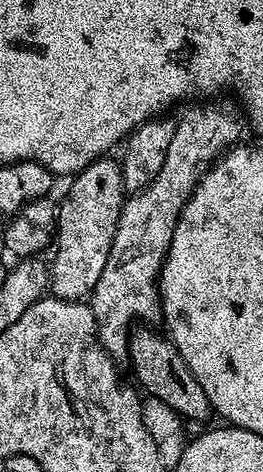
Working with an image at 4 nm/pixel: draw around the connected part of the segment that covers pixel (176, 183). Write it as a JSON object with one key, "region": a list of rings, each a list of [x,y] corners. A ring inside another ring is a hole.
{"region":[[[217,100],[202,102],[205,102],[202,106],[186,105],[181,118],[176,119],[175,136],[171,136],[159,176],[155,176],[151,184],[142,190],[130,193],[121,205],[115,240],[111,240],[111,256],[107,256],[103,276],[99,276],[99,284],[95,284],[91,295],[97,338],[114,360],[128,355],[129,335],[134,327],[153,324],[156,318],[158,321],[162,317],[161,265],[165,263],[181,209],[209,167],[240,139],[237,138],[241,134],[242,122],[239,114],[237,119],[231,107],[220,106]]]}

